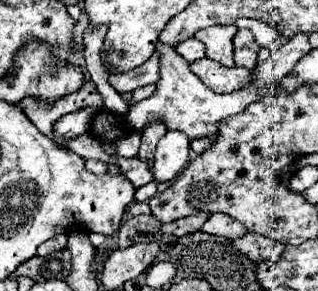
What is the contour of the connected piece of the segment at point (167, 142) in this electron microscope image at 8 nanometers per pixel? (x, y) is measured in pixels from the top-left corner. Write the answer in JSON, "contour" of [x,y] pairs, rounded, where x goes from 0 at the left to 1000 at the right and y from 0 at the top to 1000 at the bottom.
{"contour":[[[525,447],[500,481],[481,543],[481,612],[494,625],[544,619],[588,564],[594,536],[594,474],[582,454]]]}

